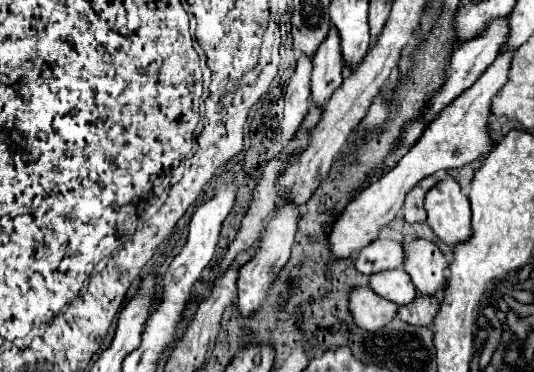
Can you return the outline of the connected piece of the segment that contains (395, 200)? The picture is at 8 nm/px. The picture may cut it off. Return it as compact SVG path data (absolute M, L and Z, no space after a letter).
M509 48L507 52L499 54L495 62L475 80L473 86L469 86L447 108L443 108L443 112L439 112L439 116L425 128L421 138L397 162L397 166L391 168L387 174L383 174L383 178L375 180L347 206L347 210L343 212L343 216L339 218L339 222L331 232L333 258L347 258L359 252L361 248L365 248L369 242L373 242L379 230L401 212L407 192L423 178L441 170L463 168L475 160L485 158L493 150L495 138L487 126L491 116L491 102L495 94L507 84L513 56L515 56L515 48Z

